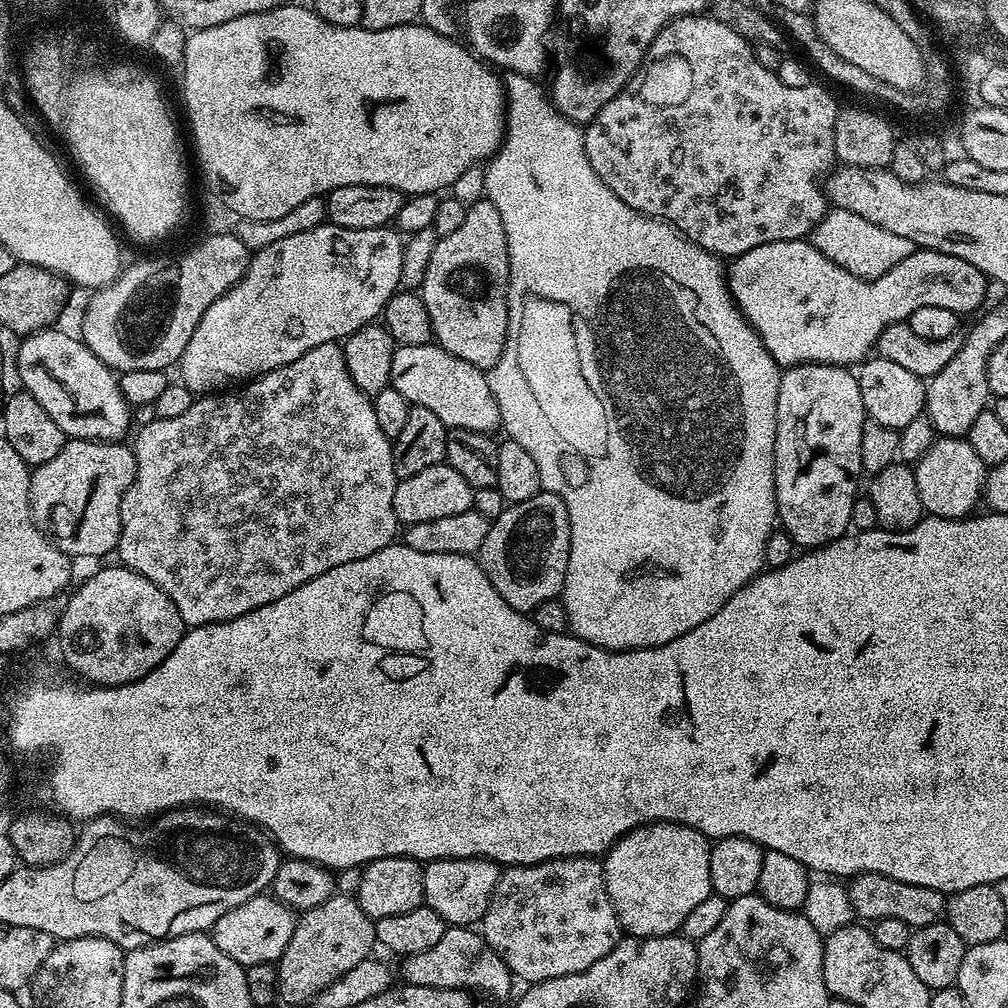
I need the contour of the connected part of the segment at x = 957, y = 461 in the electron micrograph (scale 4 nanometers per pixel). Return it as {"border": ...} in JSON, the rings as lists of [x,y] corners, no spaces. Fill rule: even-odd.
{"border":[[[940,436],[932,443],[930,450],[926,450],[926,454],[922,454],[922,458],[916,461],[914,471],[918,482],[918,498],[922,498],[922,506],[927,515],[947,520],[962,520],[977,511],[976,503],[981,503],[983,495],[986,465],[982,458],[978,458],[978,454],[974,454],[974,446],[970,446],[967,438]]]}

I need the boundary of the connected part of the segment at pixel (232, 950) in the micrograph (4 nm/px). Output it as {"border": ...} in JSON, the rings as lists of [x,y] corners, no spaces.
{"border":[[[261,894],[242,902],[242,906],[234,906],[210,930],[212,941],[226,954],[226,958],[234,958],[245,970],[259,964],[275,965],[280,955],[286,950],[286,942],[294,934],[298,916],[293,909],[287,908],[282,901],[271,894]]]}

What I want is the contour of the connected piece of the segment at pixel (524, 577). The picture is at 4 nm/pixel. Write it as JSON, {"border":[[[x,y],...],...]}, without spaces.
{"border":[[[541,490],[526,502],[508,504],[488,525],[486,542],[482,542],[478,559],[486,578],[494,586],[499,599],[510,602],[514,610],[525,614],[535,613],[542,602],[557,599],[563,593],[564,579],[570,558],[570,518],[566,514],[566,502],[558,494]]]}

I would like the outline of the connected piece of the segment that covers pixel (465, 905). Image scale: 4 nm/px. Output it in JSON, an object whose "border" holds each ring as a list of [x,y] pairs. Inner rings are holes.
{"border":[[[483,857],[427,861],[424,864],[424,904],[442,917],[445,925],[479,925],[490,906],[501,871],[501,865]]]}

